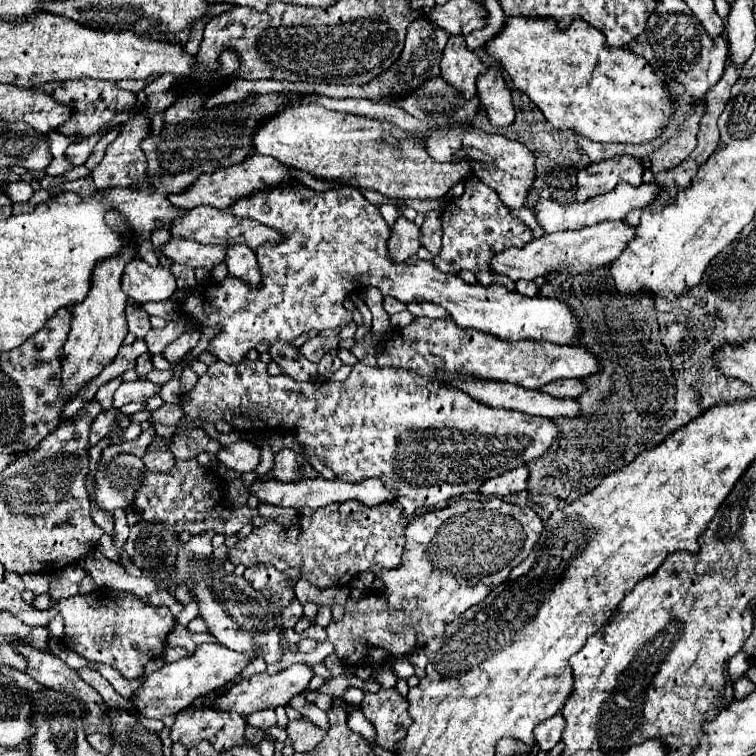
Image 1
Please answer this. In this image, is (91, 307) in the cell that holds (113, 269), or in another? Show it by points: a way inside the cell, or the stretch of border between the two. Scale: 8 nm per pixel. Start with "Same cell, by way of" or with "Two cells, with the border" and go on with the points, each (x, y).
Same cell, by way of (113, 281), (103, 290)

